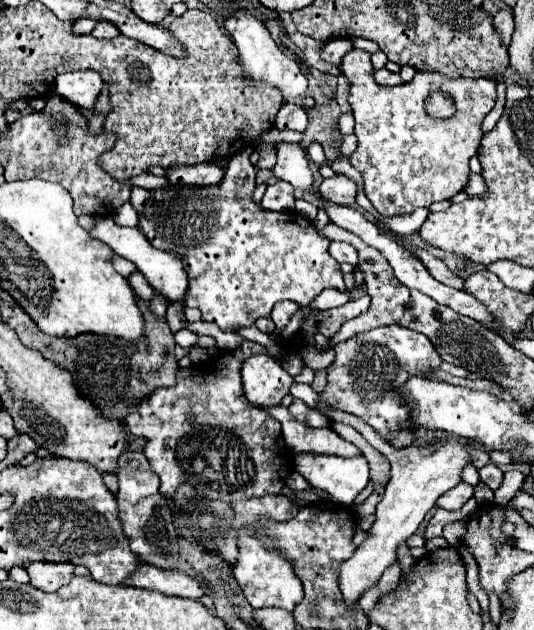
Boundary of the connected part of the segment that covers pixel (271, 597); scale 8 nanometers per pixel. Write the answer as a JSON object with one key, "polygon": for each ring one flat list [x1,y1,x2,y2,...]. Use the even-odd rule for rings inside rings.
{"polygon":[[262,496,252,498,244,502,236,502,232,508,232,528,238,532,238,558,234,562,234,576,246,596,246,600,252,604,252,608,284,608,294,610,294,606,302,600,302,584,298,576,294,574,290,562,279,556,274,550,264,548,256,536,256,522,258,518,274,518,274,520,290,520,298,514,298,506,290,504,284,496],[253,520,253,521,252,521]]}

